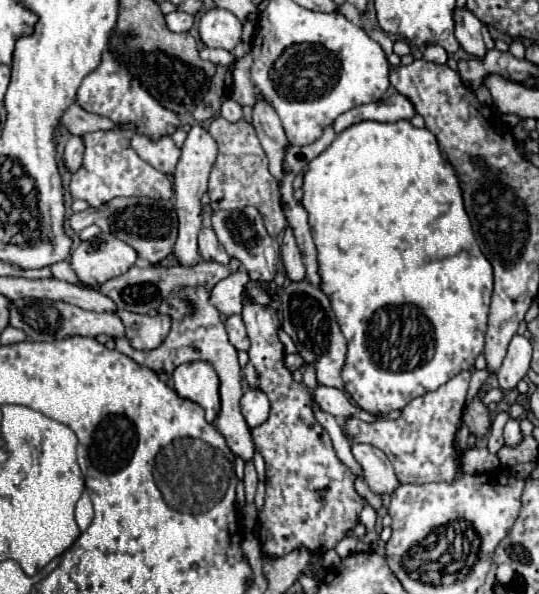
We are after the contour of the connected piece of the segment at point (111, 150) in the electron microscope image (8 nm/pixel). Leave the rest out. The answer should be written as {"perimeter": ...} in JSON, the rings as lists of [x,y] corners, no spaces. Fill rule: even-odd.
{"perimeter":[[[96,130],[82,136],[84,160],[80,170],[70,180],[70,196],[84,200],[88,206],[98,208],[118,196],[146,196],[154,200],[170,200],[174,190],[166,174],[144,162],[130,146],[130,132],[124,130]]]}

